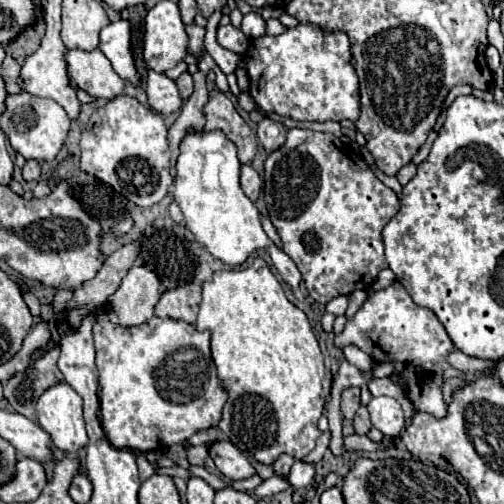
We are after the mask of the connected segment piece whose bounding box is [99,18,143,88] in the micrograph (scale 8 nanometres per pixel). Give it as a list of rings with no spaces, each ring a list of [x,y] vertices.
[[[121,18],[117,22],[107,24],[101,30],[99,50],[109,58],[113,70],[135,88],[143,86],[143,80],[137,72],[133,50],[131,50],[131,22]]]

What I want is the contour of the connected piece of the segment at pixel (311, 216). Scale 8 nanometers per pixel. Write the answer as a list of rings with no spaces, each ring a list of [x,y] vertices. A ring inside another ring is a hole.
[[[291,128],[291,130],[287,132],[287,142],[285,142],[281,148],[277,148],[275,152],[271,152],[271,154],[267,156],[263,180],[265,180],[263,192],[265,192],[265,202],[267,202],[269,218],[271,218],[275,230],[277,230],[281,242],[283,242],[283,252],[297,264],[297,268],[299,268],[299,272],[301,272],[301,276],[303,276],[303,282],[305,282],[305,286],[307,286],[307,290],[309,290],[309,294],[311,294],[313,300],[317,300],[317,302],[321,302],[321,304],[327,304],[327,302],[333,300],[335,296],[341,296],[341,294],[347,296],[347,294],[351,294],[351,292],[355,292],[355,290],[365,290],[365,288],[369,288],[369,286],[375,282],[377,274],[387,268],[385,254],[383,254],[383,250],[385,250],[385,248],[383,248],[383,228],[385,228],[385,224],[397,214],[397,210],[399,210],[399,200],[397,200],[395,192],[393,192],[391,188],[387,188],[387,186],[371,172],[371,168],[367,166],[367,162],[365,162],[359,154],[353,152],[351,146],[343,144],[343,142],[341,142],[339,138],[335,138],[333,134],[313,132],[313,130],[303,130],[303,128]]]

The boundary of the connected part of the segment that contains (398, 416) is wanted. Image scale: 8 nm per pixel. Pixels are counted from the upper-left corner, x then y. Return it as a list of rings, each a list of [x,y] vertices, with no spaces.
[[[377,396],[367,404],[371,422],[379,428],[385,438],[397,438],[405,426],[405,416],[401,404],[391,396]]]

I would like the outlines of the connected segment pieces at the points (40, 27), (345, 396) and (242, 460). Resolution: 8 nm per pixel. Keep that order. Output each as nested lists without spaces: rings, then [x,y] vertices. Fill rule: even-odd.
[[[39,22],[39,24],[35,24],[33,28],[25,30],[17,40],[13,40],[11,44],[7,44],[5,50],[7,50],[9,54],[13,54],[15,58],[19,58],[19,56],[29,56],[29,54],[33,54],[33,52],[39,48],[39,42],[41,42],[43,34],[45,34],[45,24]]]
[[[347,388],[341,394],[341,414],[345,420],[353,420],[359,408],[359,388]]]
[[[227,440],[213,444],[209,448],[209,456],[215,460],[215,466],[231,480],[243,480],[255,474],[253,464]]]

